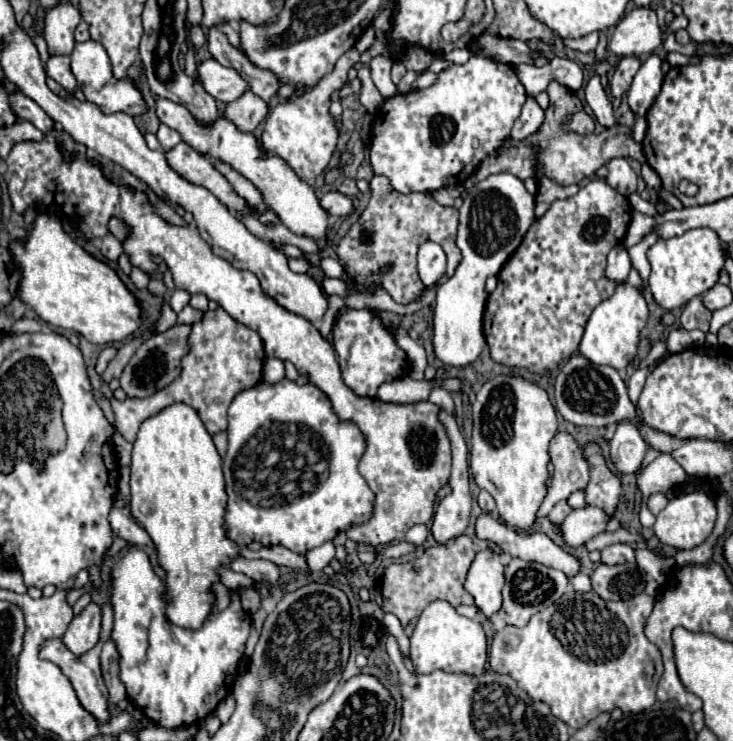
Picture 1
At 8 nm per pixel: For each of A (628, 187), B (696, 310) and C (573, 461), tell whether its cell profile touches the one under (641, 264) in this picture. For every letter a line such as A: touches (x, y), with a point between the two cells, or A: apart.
A: apart
B: apart
C: apart

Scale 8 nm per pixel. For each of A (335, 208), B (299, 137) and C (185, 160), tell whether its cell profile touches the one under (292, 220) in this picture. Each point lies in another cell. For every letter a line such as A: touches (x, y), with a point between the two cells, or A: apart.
A: touches (322, 207)
B: touches (283, 161)
C: touches (191, 146)

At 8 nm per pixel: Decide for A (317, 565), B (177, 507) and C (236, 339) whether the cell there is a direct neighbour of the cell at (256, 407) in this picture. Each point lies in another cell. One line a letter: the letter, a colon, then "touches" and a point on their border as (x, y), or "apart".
A: touches (317, 546)
B: touches (226, 507)
C: touches (233, 399)

